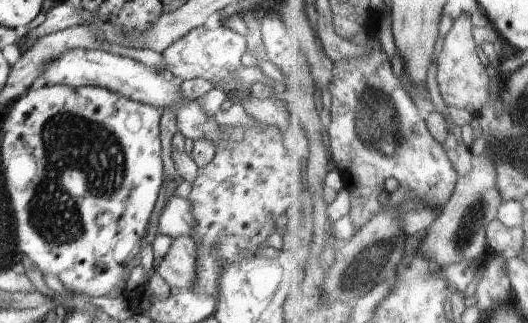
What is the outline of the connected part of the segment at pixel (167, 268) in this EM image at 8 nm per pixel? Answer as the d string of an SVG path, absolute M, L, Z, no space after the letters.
M176 237L170 247L172 249L166 253L156 272L166 285L176 287L180 291L192 292L194 285L198 283L196 247L188 237Z

